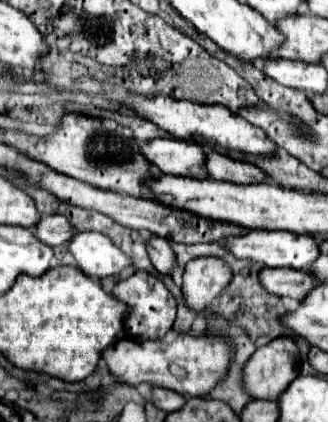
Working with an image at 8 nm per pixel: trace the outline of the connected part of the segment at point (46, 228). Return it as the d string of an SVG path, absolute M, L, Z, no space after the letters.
M48 214L48 216L40 216L40 222L32 228L32 232L46 246L60 246L72 238L74 228L70 226L70 222L64 216Z

